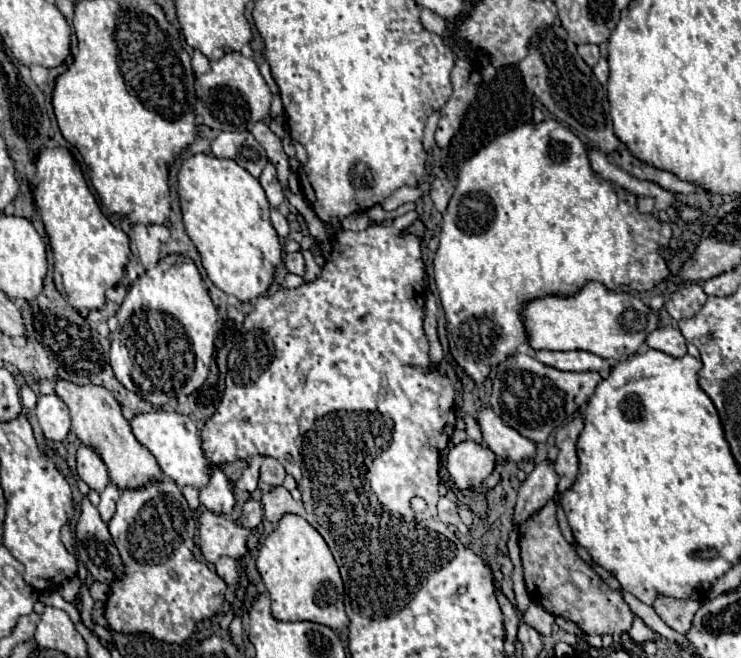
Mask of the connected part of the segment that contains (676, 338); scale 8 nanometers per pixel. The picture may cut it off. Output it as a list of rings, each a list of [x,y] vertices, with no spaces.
[[[658,326],[656,330],[652,330],[646,338],[646,344],[654,350],[666,352],[670,356],[684,356],[686,354],[686,340],[680,334],[680,330],[670,328],[670,326]]]

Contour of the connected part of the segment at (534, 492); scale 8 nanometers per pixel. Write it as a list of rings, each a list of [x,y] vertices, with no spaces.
[[[546,460],[536,464],[534,472],[528,474],[524,484],[518,490],[518,502],[512,514],[512,524],[522,524],[538,510],[548,504],[556,494],[558,474],[554,472],[554,466],[550,466]]]

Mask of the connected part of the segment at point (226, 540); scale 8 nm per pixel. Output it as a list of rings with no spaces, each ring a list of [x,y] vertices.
[[[204,510],[200,514],[198,546],[208,562],[216,562],[220,556],[242,558],[248,552],[248,536],[250,532],[220,514],[214,514],[210,510]]]

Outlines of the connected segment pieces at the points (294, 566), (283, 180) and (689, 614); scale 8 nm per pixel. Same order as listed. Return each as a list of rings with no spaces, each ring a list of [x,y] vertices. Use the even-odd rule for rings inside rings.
[[[296,514],[282,516],[274,532],[260,546],[256,566],[270,594],[272,614],[276,620],[310,620],[330,626],[332,630],[342,630],[348,626],[342,600],[344,582],[340,578],[336,560],[320,532],[304,518]]]
[[[256,122],[252,128],[252,136],[262,144],[262,148],[266,150],[268,158],[276,164],[278,168],[278,180],[284,188],[288,188],[288,176],[290,176],[290,168],[288,168],[288,156],[282,150],[282,140],[264,124],[264,122]]]
[[[662,596],[658,598],[658,604],[654,604],[654,610],[672,630],[686,634],[692,628],[694,614],[700,606],[700,600],[666,600],[666,596]]]

